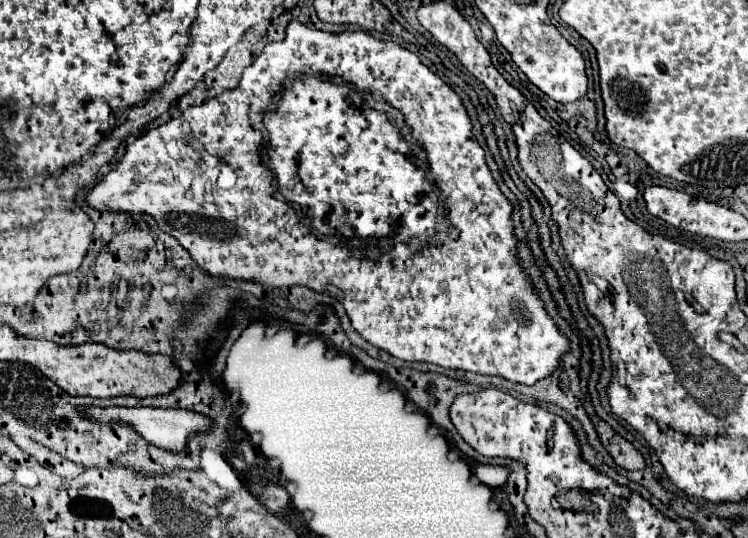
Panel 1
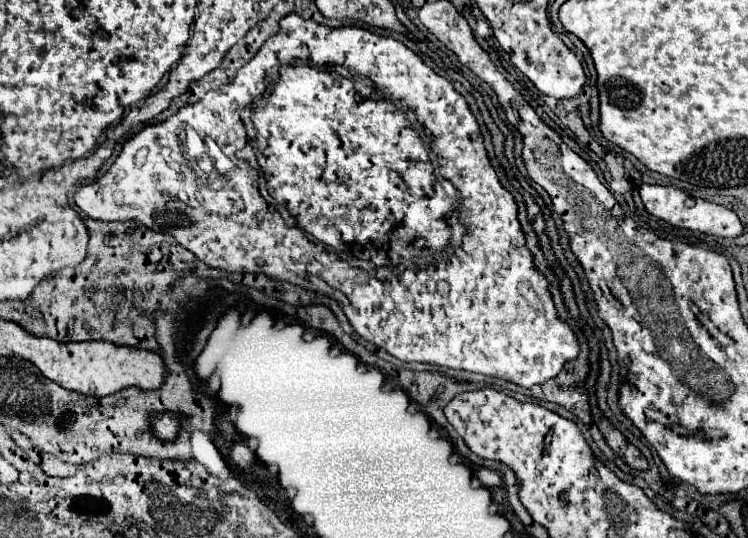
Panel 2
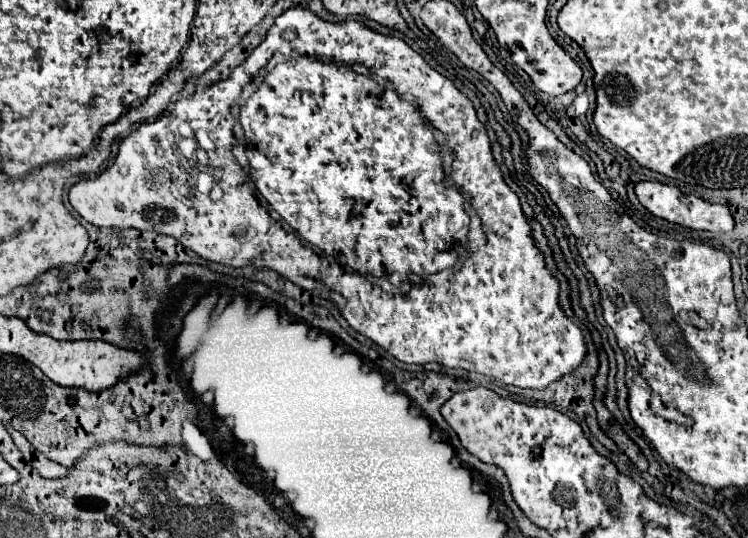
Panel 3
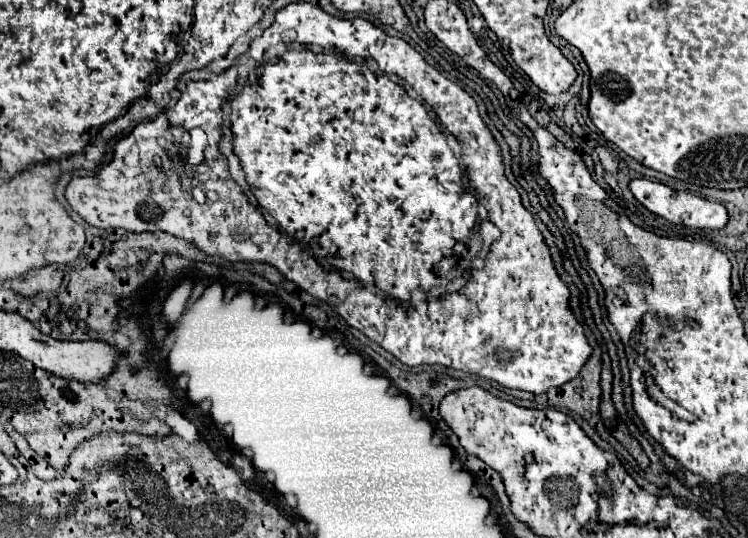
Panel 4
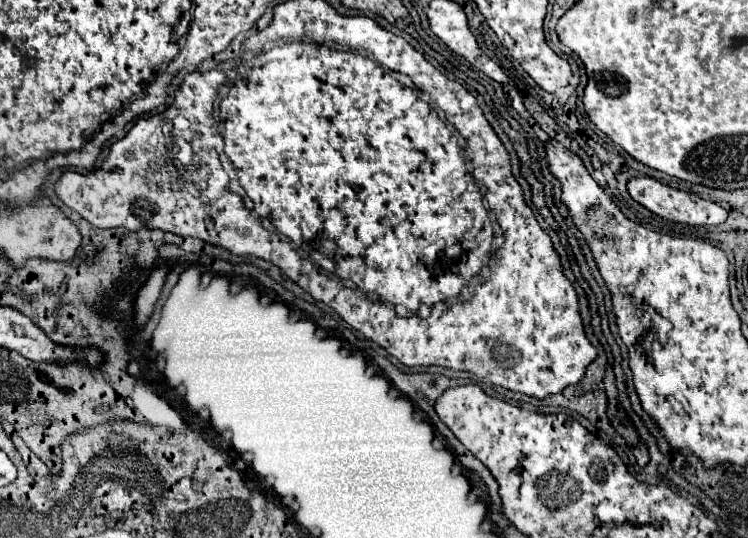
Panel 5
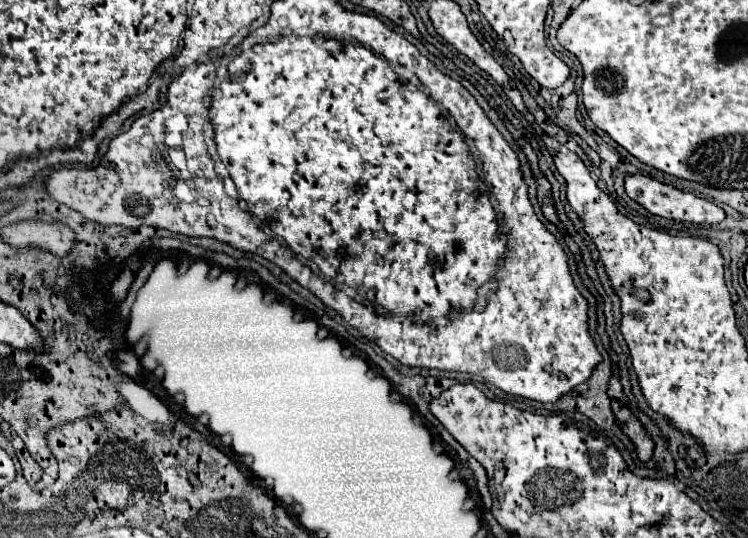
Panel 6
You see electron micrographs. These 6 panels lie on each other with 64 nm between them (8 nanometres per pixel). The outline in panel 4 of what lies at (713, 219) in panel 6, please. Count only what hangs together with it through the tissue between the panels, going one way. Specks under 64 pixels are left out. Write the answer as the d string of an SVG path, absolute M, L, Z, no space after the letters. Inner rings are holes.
M648 178L632 180L630 182L630 192L652 214L658 214L658 216L662 216L662 218L666 218L668 222L674 222L674 224L692 226L692 228L714 228L714 230L718 230L718 228L724 228L726 222L728 222L728 212L726 212L726 208L722 204L704 200L704 198L694 196L690 192L676 192L670 186L664 186L660 182L648 180Z

